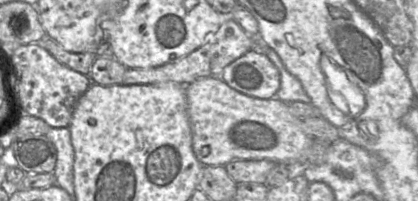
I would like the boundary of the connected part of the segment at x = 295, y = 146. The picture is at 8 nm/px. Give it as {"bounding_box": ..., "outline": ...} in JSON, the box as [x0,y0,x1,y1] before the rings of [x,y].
{"bounding_box":[185,77,312,166],"outline":[[[221,77],[199,78],[185,86],[187,112],[192,132],[192,149],[197,160],[203,166],[225,166],[234,160],[269,160],[276,163],[306,162],[308,160],[308,148],[311,146],[312,137],[303,129],[302,120],[291,112],[286,102],[277,98],[260,99],[244,95],[225,83]]]}

